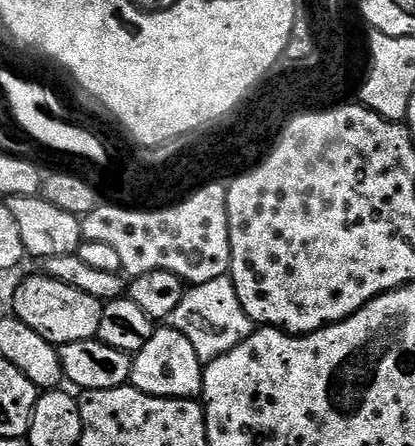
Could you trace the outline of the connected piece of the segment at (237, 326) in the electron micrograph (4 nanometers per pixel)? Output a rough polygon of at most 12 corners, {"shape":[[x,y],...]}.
{"shape":[[229,275],[190,286],[167,323],[202,364],[247,341]]}

